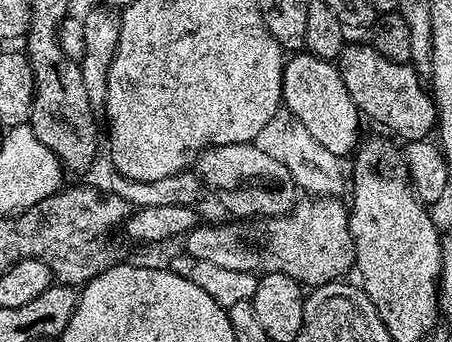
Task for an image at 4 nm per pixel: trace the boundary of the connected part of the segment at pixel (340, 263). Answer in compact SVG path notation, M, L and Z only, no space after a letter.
M304 197L287 213L269 218L264 227L264 240L257 251L244 243L244 235L236 227L204 227L197 225L186 236L188 251L195 261L210 261L222 269L238 269L253 273L281 271L305 288L335 283L353 270L356 250L348 228L347 214L340 212L339 198Z

